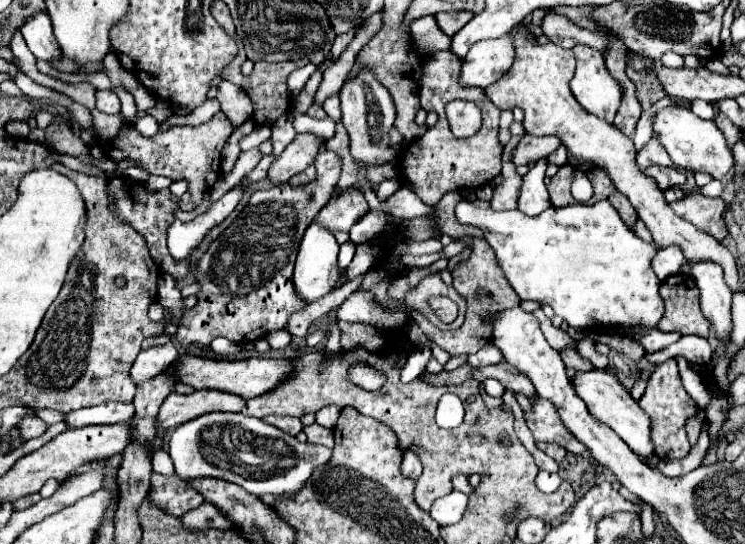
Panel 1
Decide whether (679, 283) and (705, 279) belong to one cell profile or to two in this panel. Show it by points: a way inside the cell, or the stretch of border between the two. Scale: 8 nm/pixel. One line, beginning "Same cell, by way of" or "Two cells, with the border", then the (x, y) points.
Two cells, with the border (690, 275), (692, 276), (692, 278), (694, 278), (697, 288), (699, 289), (700, 308), (704, 316), (706, 316), (706, 318), (710, 320), (712, 332)

